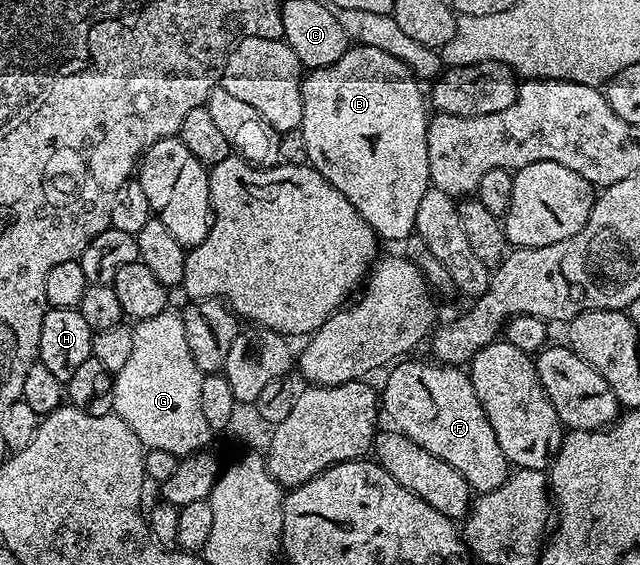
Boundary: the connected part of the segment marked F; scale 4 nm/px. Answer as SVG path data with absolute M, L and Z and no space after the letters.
M408 360L397 361L387 371L384 394L382 390L382 410L396 425L393 427L438 460L446 460L477 495L500 488L510 475L510 463L498 444L498 436L494 436L494 428L490 428L471 377L459 366L445 366L435 360L404 361Z

